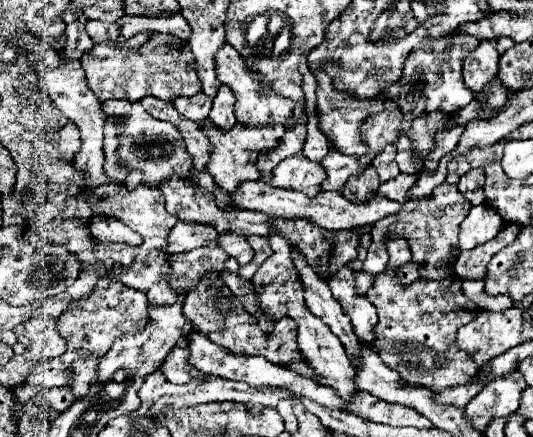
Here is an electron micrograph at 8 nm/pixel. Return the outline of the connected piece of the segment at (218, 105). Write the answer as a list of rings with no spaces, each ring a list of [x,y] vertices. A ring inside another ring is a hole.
[[[225,84],[219,86],[217,90],[217,96],[213,98],[213,108],[211,108],[211,114],[209,114],[209,120],[219,126],[221,130],[229,130],[235,122],[235,112],[233,112],[233,94],[229,92],[229,88],[225,88]]]

